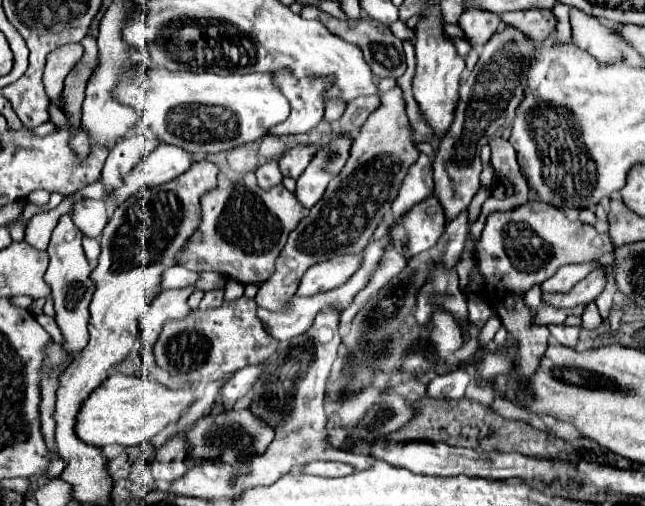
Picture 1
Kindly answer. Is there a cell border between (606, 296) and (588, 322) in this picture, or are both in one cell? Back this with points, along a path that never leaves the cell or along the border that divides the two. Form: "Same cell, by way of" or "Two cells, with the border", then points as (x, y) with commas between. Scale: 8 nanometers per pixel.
Two cells, with the border (594, 302), (597, 305), (601, 318), (603, 318), (604, 321)

